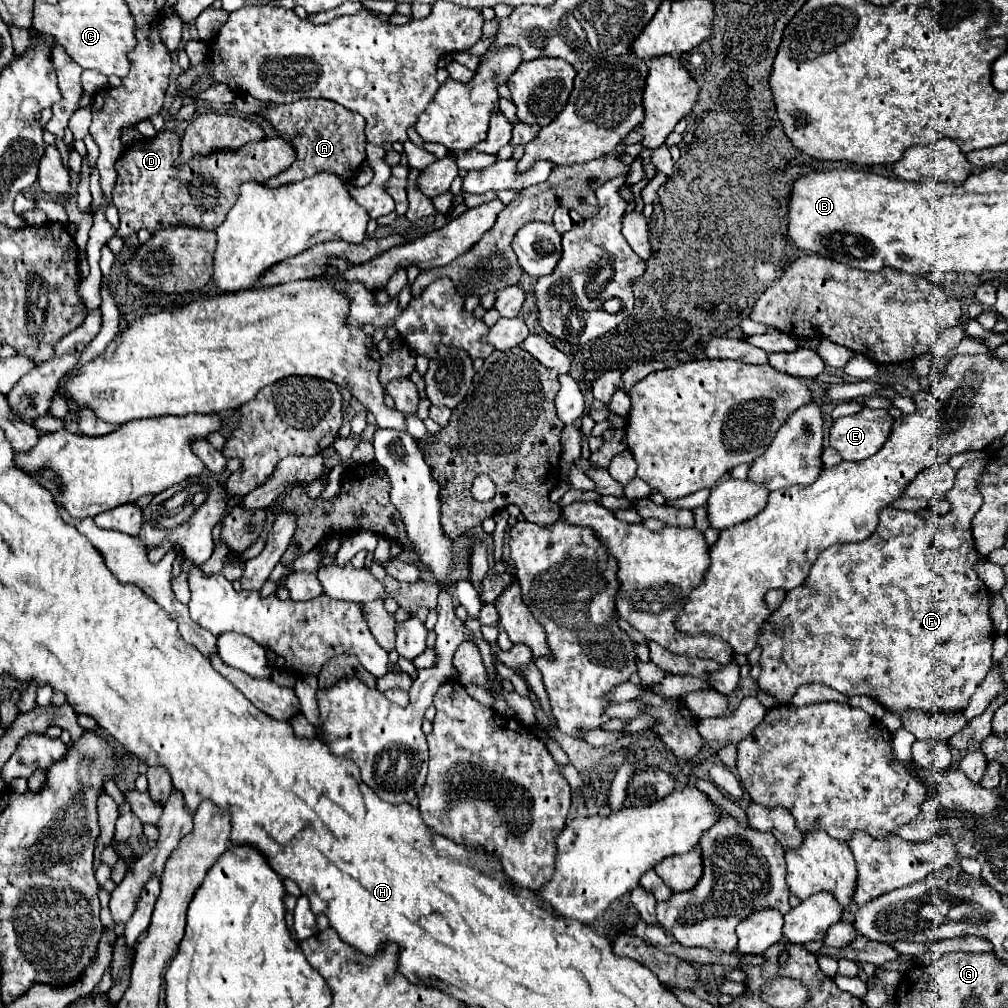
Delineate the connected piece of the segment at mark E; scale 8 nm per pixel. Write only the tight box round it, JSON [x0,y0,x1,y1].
[830,406,894,462]

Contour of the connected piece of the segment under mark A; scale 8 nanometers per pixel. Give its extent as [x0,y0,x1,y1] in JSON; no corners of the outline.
[262,100,366,186]

